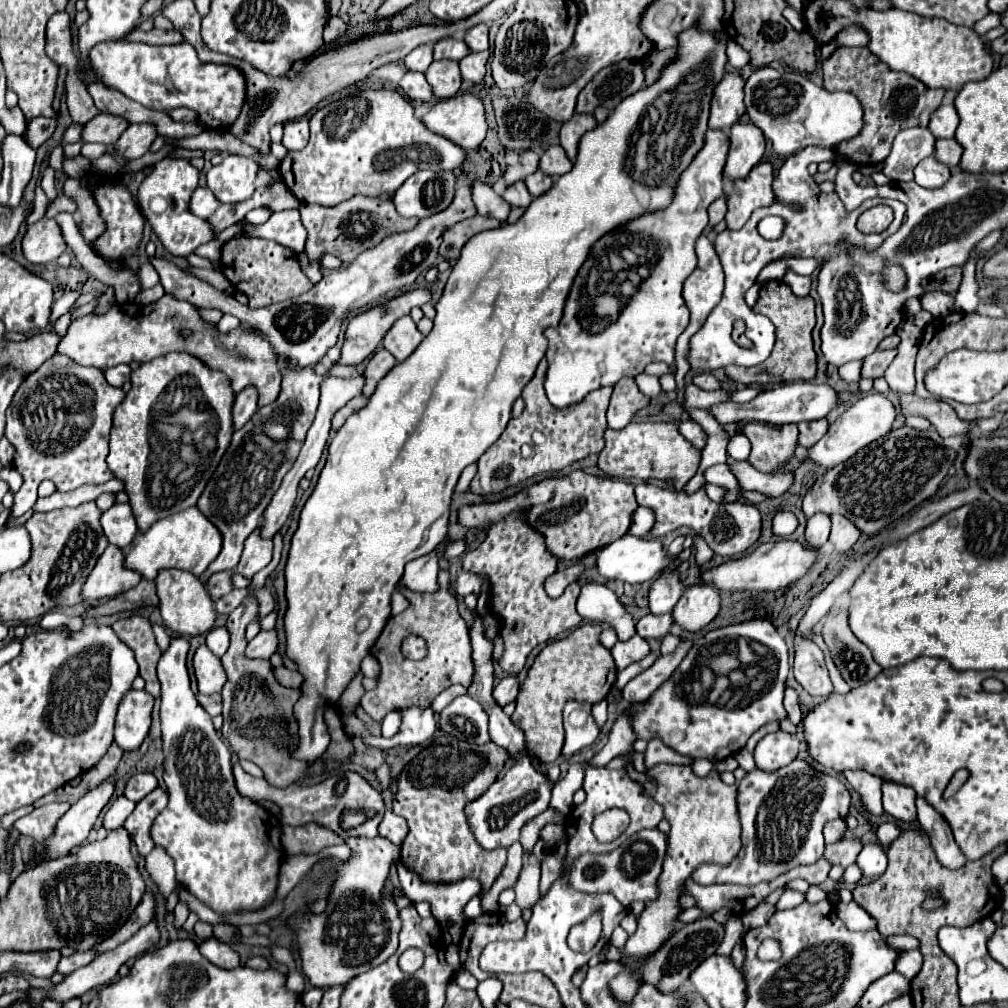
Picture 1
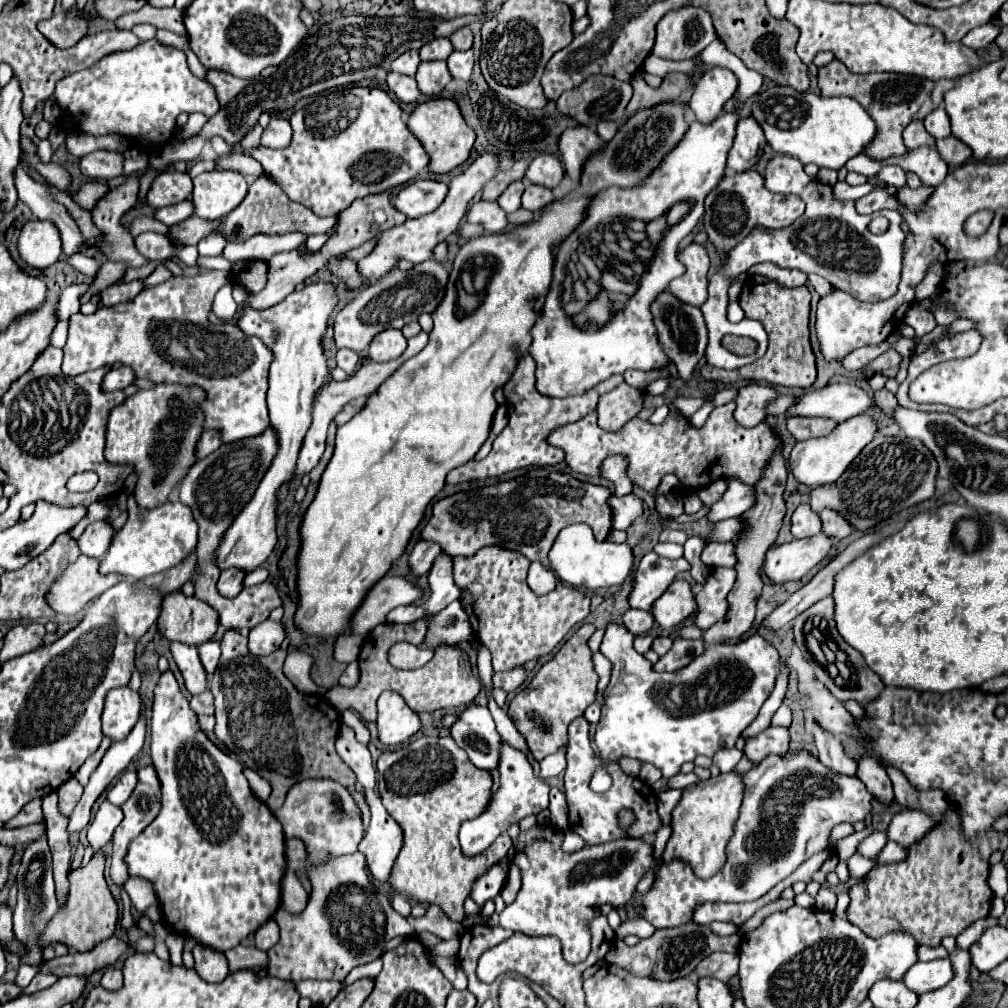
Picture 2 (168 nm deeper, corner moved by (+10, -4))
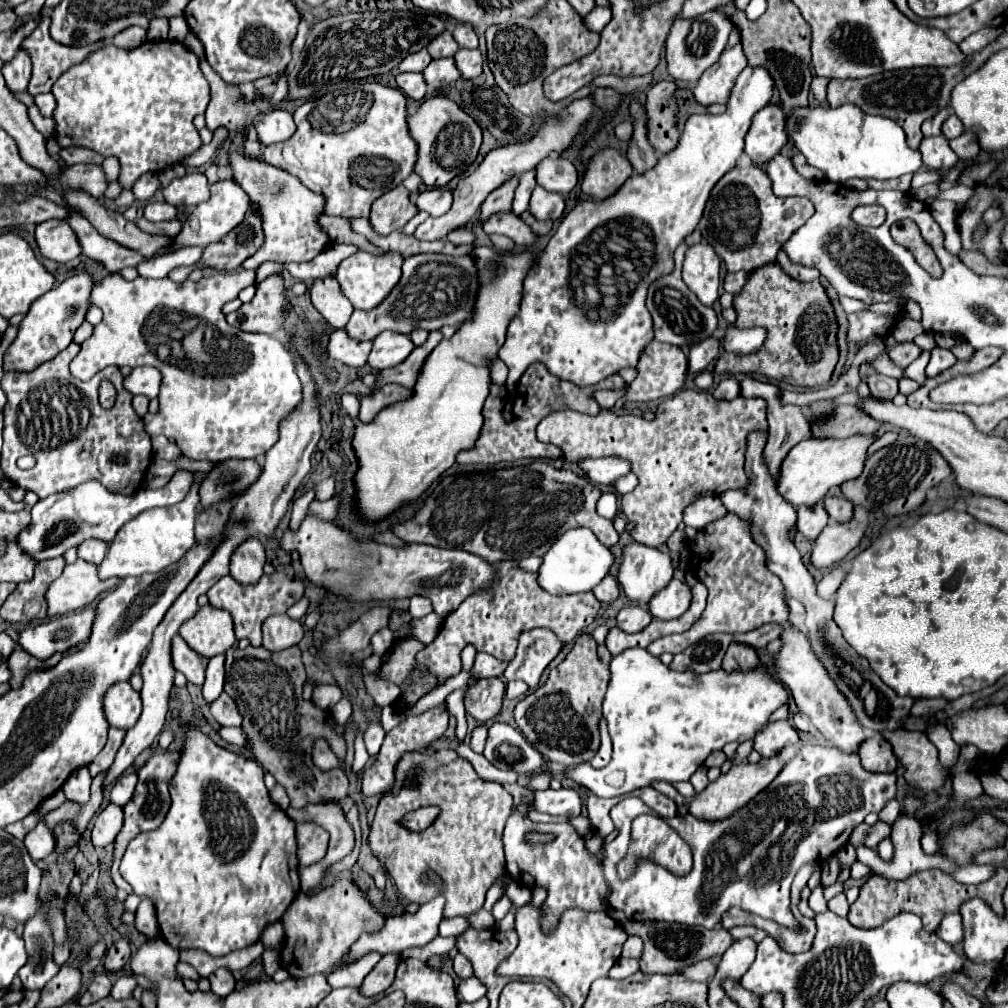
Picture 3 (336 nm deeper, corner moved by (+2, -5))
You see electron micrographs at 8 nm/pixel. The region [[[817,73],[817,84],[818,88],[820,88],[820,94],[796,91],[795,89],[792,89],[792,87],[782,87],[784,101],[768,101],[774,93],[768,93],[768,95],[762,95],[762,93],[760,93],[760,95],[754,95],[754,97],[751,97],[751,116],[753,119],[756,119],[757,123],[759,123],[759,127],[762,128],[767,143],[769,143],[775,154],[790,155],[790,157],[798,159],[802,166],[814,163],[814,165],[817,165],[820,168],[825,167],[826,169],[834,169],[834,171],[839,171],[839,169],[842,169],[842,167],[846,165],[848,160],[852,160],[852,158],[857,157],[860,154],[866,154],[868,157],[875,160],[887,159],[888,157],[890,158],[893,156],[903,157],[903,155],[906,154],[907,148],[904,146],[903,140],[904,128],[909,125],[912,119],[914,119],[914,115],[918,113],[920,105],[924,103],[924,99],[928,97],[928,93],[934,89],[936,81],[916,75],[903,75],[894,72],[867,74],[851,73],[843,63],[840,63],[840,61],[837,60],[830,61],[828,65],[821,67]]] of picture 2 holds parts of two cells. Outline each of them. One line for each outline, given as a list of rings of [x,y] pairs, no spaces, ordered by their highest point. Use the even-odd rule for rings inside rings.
[[[832,60],[817,72],[817,84],[824,97],[851,97],[858,101],[878,126],[876,138],[868,144],[865,154],[871,159],[882,160],[888,157],[903,157],[907,152],[904,146],[904,128],[914,119],[920,105],[934,89],[936,81],[916,75],[903,75],[894,72],[867,74],[851,73],[840,61]]]
[[[782,87],[784,101],[768,101],[774,93],[768,95],[754,95],[751,97],[751,116],[759,123],[764,132],[765,139],[775,154],[790,155],[798,159],[802,166],[813,164],[820,168],[839,171],[848,160],[865,154],[868,144],[876,138],[878,126],[874,119],[868,115],[866,109],[851,97],[824,97],[822,94],[800,92],[792,87]]]

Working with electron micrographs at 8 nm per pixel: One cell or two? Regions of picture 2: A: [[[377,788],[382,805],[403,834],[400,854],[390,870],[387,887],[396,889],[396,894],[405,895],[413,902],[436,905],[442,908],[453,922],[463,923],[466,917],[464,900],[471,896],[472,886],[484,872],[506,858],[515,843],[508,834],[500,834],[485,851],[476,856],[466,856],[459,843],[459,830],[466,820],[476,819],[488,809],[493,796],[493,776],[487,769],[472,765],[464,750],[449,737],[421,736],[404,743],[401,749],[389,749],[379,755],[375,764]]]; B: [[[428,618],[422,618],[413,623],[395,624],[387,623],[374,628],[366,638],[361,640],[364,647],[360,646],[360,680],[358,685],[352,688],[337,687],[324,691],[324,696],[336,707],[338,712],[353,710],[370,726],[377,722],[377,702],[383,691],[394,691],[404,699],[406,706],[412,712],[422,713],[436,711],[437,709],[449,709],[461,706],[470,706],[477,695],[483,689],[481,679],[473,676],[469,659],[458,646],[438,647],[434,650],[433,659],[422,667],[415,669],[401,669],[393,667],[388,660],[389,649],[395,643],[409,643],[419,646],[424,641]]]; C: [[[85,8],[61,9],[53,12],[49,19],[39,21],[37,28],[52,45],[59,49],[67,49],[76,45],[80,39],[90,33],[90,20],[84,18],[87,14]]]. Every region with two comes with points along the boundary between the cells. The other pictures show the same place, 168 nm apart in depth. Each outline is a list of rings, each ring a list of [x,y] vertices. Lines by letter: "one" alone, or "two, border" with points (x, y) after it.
A: one
B: one
C: one

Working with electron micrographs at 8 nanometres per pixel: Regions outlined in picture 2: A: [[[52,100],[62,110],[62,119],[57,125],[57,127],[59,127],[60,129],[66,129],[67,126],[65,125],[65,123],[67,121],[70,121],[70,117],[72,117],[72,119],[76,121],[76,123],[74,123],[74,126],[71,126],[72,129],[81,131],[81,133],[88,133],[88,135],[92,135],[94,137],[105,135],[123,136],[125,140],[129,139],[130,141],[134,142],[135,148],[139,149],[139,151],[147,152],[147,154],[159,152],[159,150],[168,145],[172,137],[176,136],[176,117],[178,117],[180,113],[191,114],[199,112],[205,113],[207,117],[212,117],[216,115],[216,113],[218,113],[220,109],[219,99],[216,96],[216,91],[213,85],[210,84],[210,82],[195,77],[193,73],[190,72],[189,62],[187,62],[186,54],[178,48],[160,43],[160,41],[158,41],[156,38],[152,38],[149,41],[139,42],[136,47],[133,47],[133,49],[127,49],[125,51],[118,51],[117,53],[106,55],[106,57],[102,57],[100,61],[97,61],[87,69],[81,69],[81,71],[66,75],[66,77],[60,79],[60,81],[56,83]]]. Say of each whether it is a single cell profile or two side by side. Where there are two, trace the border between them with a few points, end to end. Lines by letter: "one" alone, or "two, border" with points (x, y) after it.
A: one

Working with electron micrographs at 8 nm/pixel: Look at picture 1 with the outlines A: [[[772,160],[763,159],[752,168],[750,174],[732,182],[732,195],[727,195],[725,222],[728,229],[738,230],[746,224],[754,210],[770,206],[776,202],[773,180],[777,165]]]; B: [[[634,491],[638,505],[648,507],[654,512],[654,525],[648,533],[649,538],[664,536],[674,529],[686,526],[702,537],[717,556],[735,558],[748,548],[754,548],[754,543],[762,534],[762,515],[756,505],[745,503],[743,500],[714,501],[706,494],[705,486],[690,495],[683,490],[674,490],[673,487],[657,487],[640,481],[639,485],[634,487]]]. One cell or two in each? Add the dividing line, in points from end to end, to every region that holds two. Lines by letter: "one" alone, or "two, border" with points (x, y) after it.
A: one
B: one

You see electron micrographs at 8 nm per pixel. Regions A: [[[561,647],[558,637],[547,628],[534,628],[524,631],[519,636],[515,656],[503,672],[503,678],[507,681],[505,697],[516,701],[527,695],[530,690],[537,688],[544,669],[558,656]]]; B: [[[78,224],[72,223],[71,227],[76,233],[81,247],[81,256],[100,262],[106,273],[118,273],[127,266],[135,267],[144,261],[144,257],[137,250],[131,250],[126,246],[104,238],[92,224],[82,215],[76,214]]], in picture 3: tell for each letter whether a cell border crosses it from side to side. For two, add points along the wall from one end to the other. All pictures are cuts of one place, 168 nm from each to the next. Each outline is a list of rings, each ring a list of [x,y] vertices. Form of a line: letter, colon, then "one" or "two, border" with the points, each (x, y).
A: two, border (507, 682), (513, 679), (521, 679), (530, 689)
B: one

